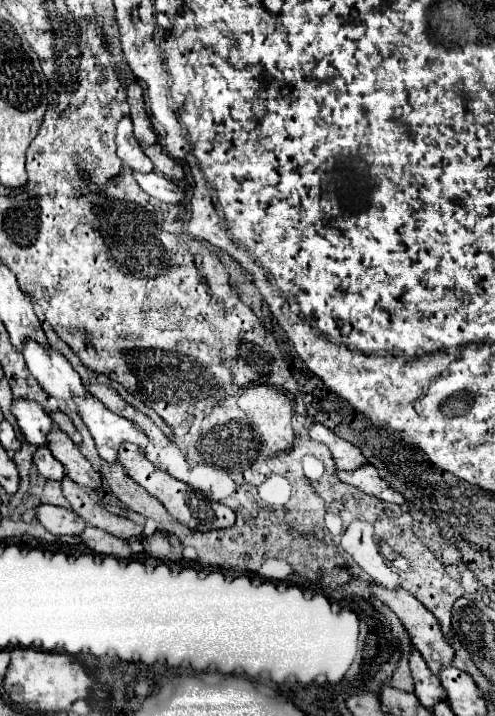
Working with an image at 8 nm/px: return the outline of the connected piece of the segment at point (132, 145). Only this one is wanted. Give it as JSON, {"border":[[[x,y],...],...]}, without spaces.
{"border":[[[123,116],[117,124],[117,134],[115,134],[115,144],[117,144],[117,156],[131,166],[133,170],[139,172],[153,172],[153,162],[143,154],[141,146],[137,144],[133,136],[133,124],[129,116]]]}

